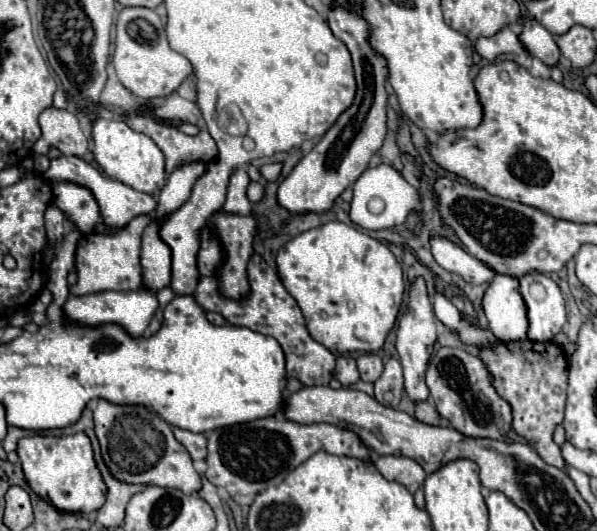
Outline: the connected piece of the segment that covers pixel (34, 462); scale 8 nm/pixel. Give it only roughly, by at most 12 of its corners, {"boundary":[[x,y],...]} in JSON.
{"boundary":[[85,433],[23,437],[27,485],[59,511],[91,513],[107,487]]}

